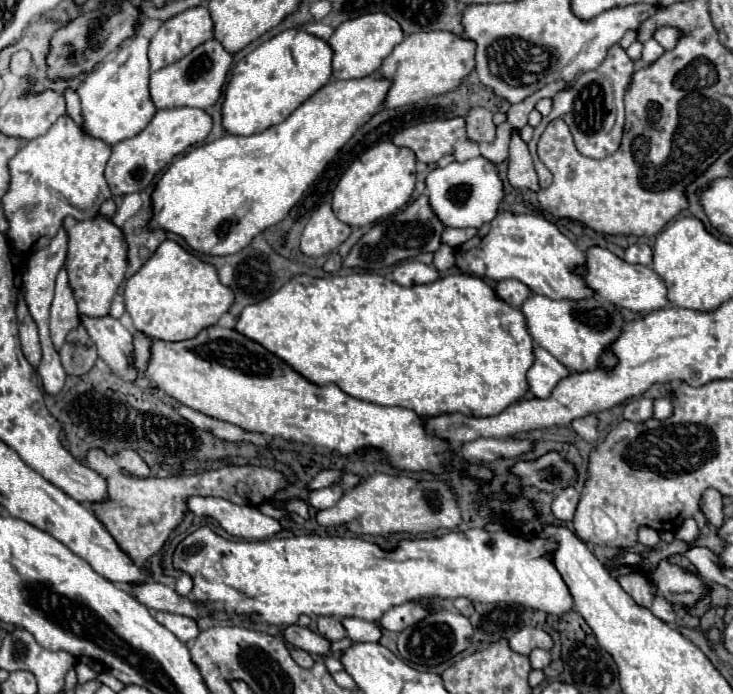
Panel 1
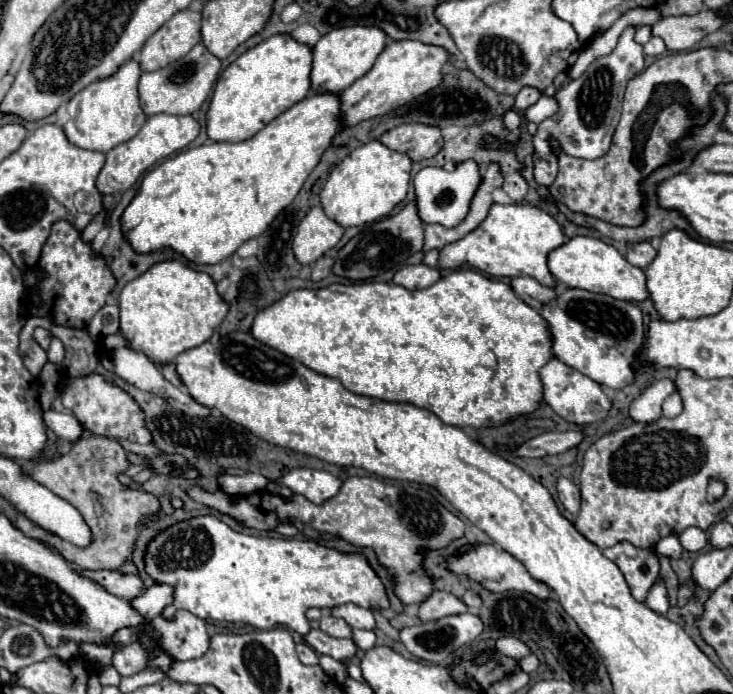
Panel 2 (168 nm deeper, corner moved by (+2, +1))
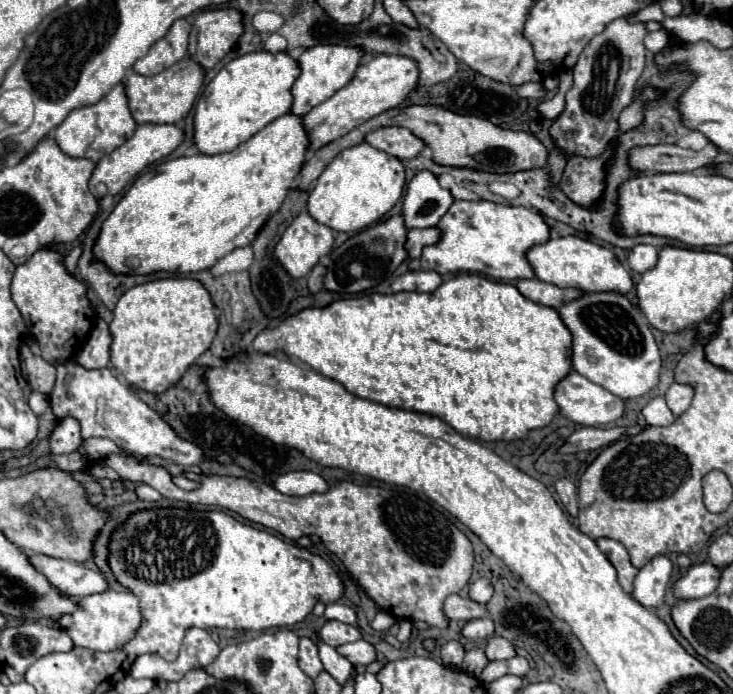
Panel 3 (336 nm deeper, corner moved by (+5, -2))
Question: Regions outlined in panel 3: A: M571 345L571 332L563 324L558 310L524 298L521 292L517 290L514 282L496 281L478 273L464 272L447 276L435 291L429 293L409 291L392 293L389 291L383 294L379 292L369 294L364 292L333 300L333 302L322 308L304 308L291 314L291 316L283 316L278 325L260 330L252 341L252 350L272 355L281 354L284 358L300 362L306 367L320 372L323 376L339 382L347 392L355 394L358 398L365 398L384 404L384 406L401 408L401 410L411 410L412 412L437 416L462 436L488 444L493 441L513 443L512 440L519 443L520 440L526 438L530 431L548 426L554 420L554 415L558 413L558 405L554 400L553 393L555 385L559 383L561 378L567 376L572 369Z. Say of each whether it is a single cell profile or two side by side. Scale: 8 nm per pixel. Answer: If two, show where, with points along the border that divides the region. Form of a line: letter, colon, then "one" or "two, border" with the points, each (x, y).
A: one

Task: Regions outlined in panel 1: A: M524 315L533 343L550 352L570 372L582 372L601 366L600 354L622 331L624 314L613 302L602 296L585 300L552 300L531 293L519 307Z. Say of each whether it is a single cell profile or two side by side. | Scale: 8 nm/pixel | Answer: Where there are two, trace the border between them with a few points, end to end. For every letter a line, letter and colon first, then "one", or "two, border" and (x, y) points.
A: one

